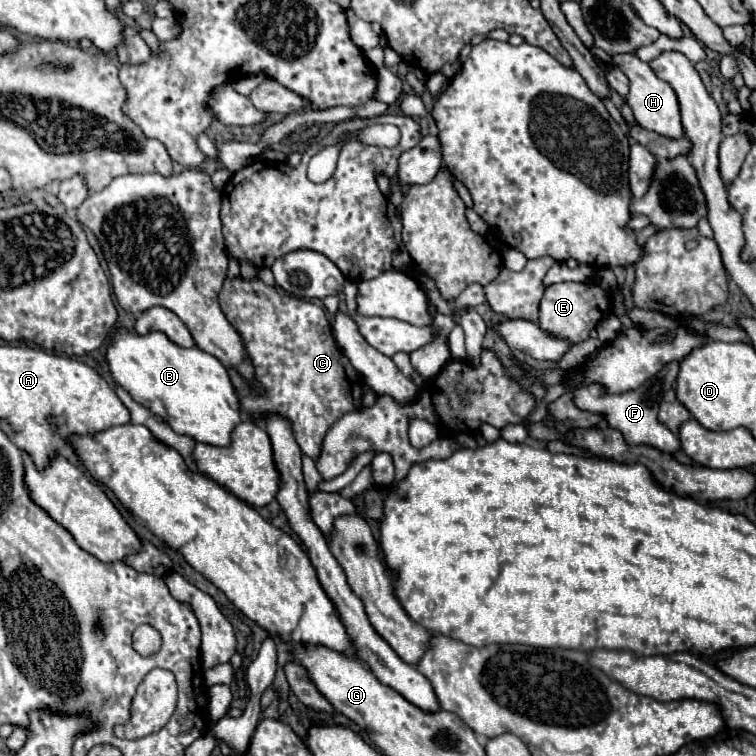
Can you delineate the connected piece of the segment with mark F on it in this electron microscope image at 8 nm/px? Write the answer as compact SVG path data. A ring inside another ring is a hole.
M671 362L657 376L653 376L647 382L643 382L639 388L623 392L623 394L607 394L605 388L601 384L595 384L595 382L593 384L583 384L583 386L575 388L573 402L575 402L575 406L579 410L603 416L607 420L607 424L611 428L619 430L623 434L623 438L627 438L627 442L631 442L633 446L645 444L645 446L655 446L655 450L663 450L667 454L675 454L675 452L681 450L679 440L667 426L663 426L657 420L657 412L659 412L661 398L673 386L673 382L677 378L677 372L679 372L679 364Z

